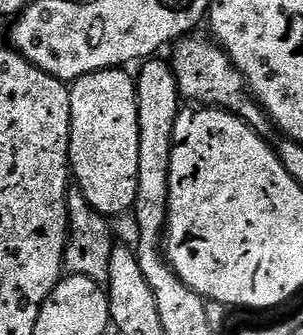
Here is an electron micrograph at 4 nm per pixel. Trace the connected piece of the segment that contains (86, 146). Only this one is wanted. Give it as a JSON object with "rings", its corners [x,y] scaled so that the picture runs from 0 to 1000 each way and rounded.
{"rings":[[[403,203],[294,215],[228,254],[231,269],[231,510],[254,570],[290,591],[310,630],[353,651],[426,636],[449,603],[462,519],[462,376],[455,373],[455,254]]]}

